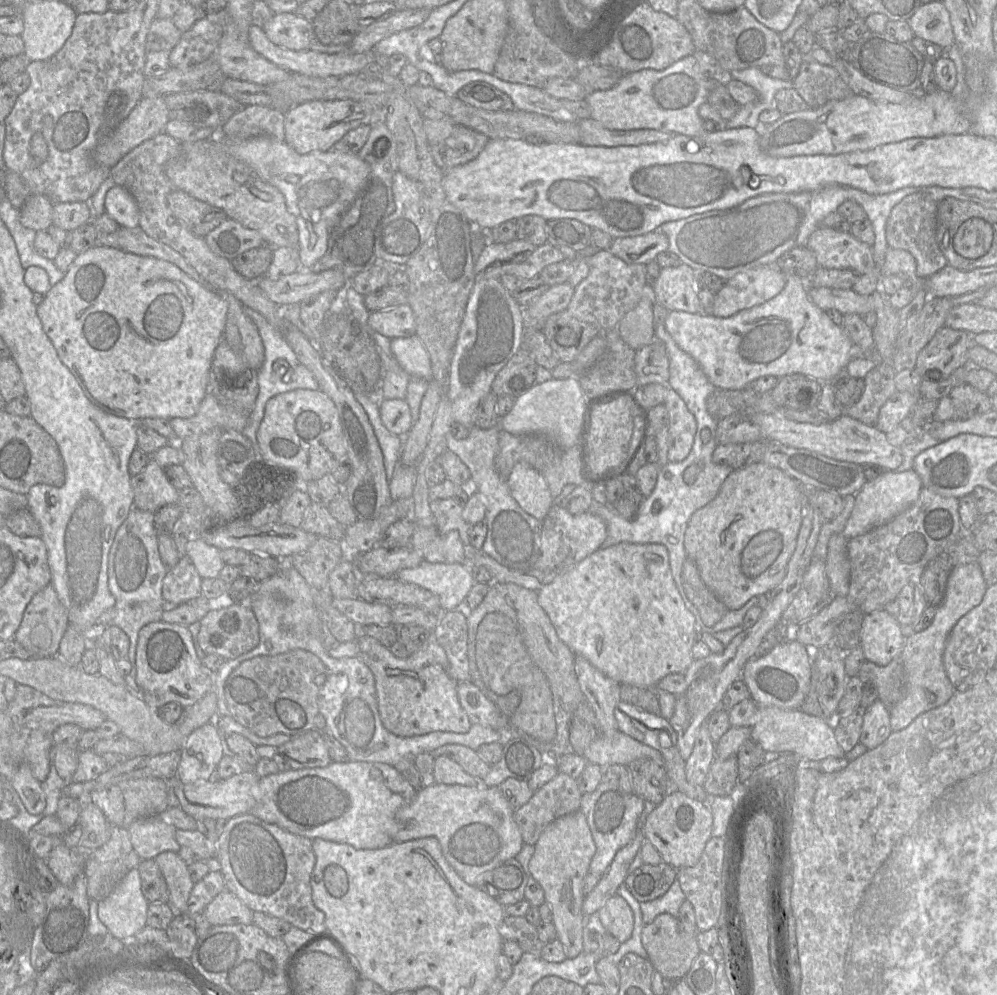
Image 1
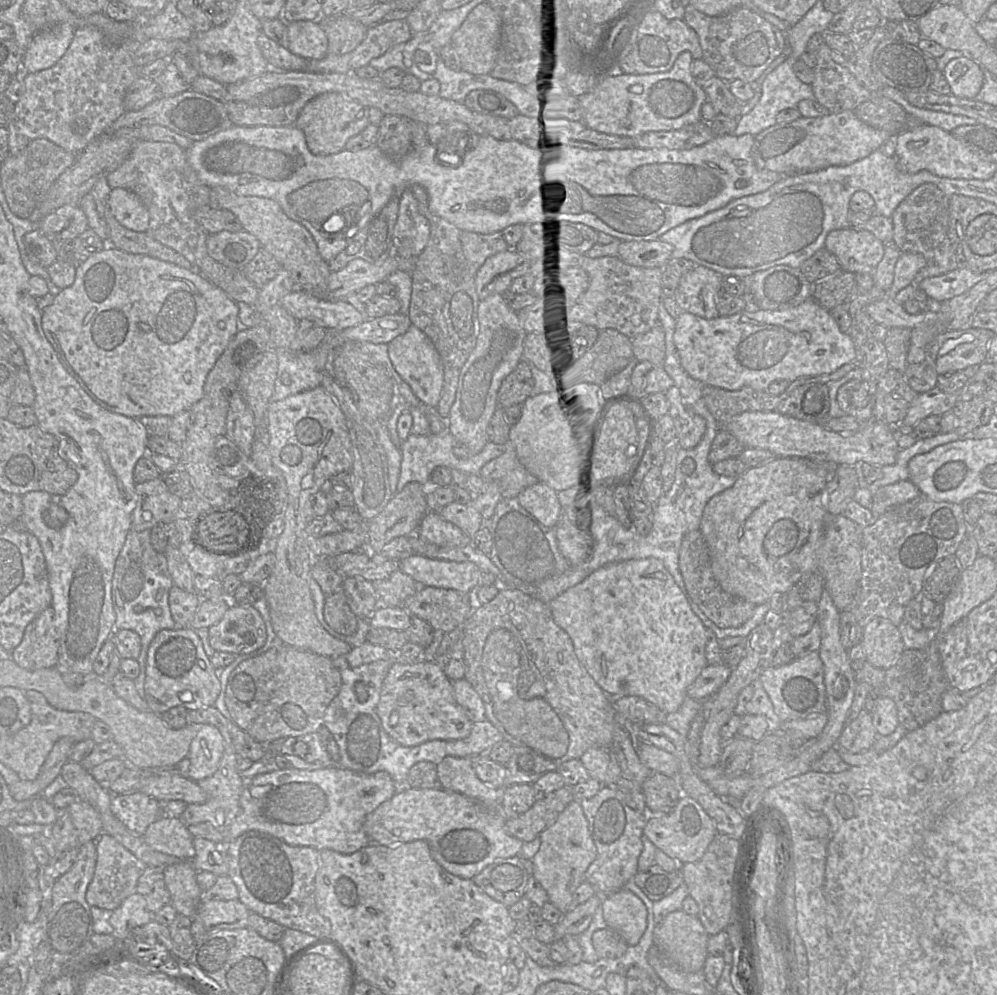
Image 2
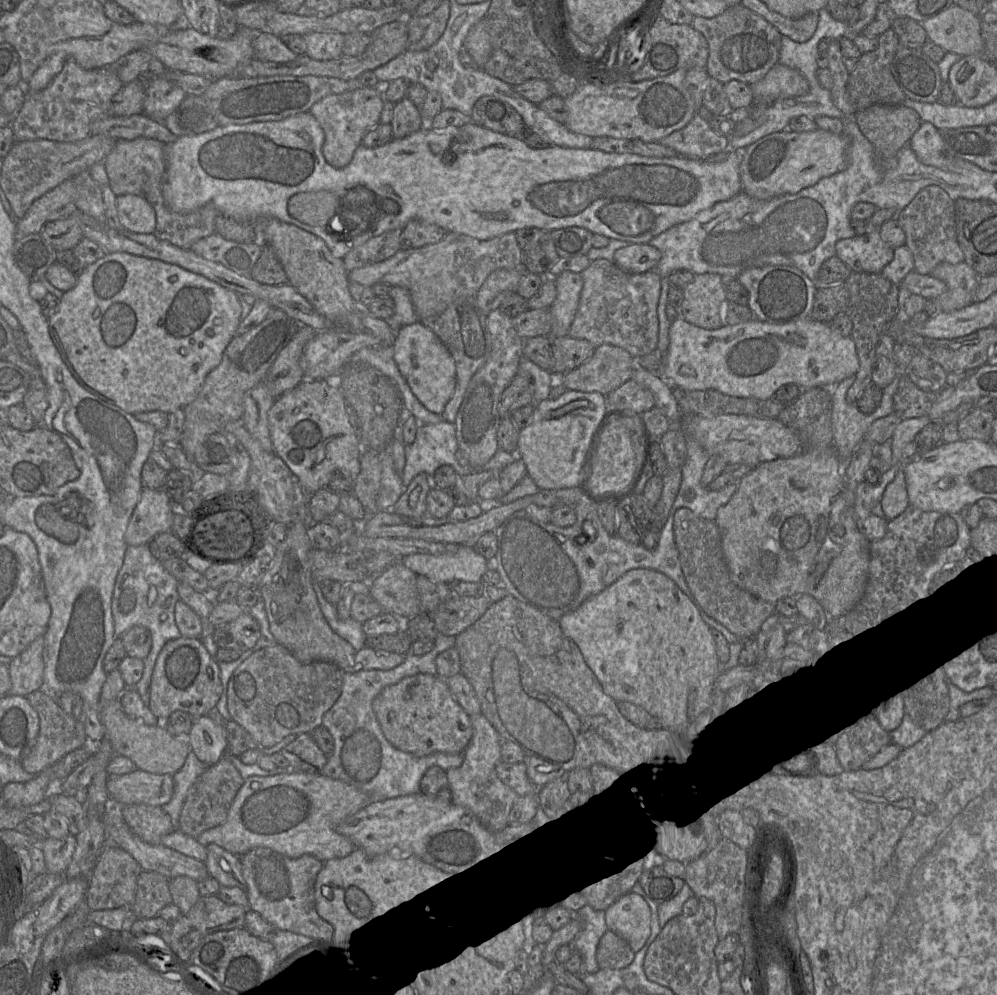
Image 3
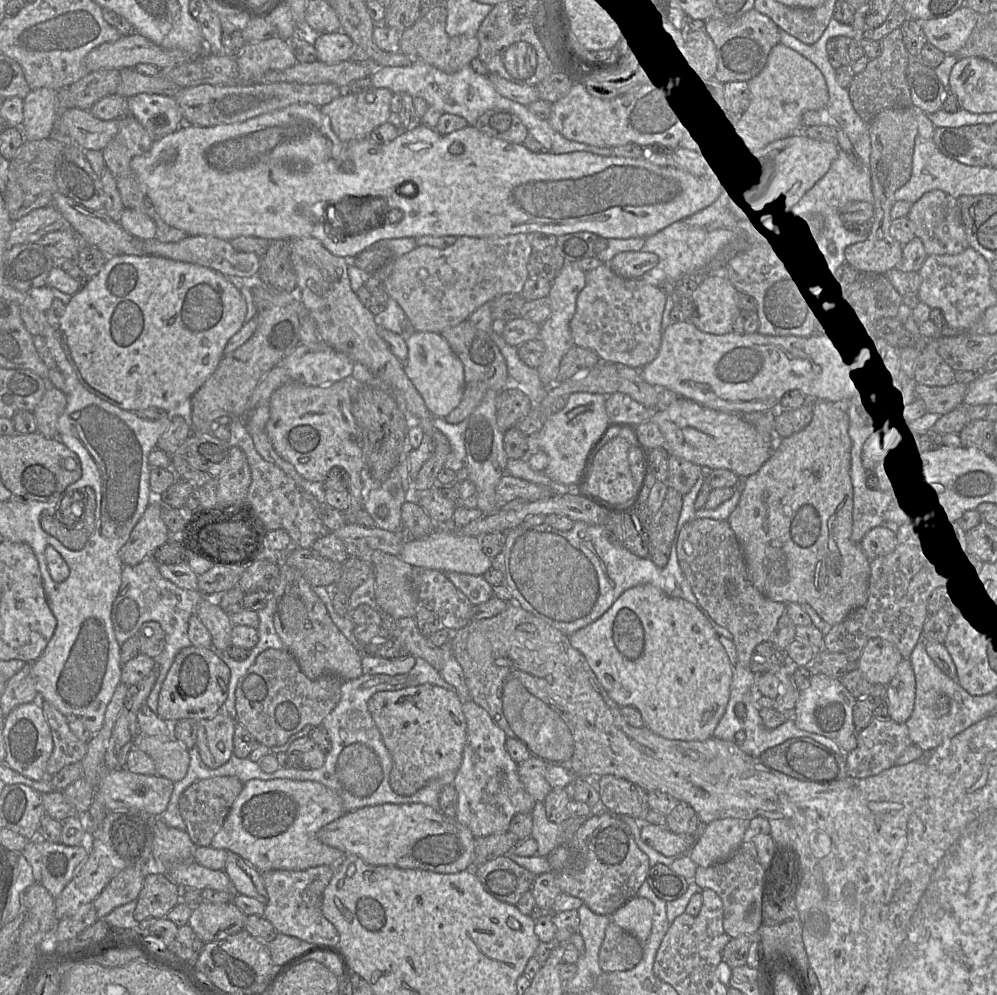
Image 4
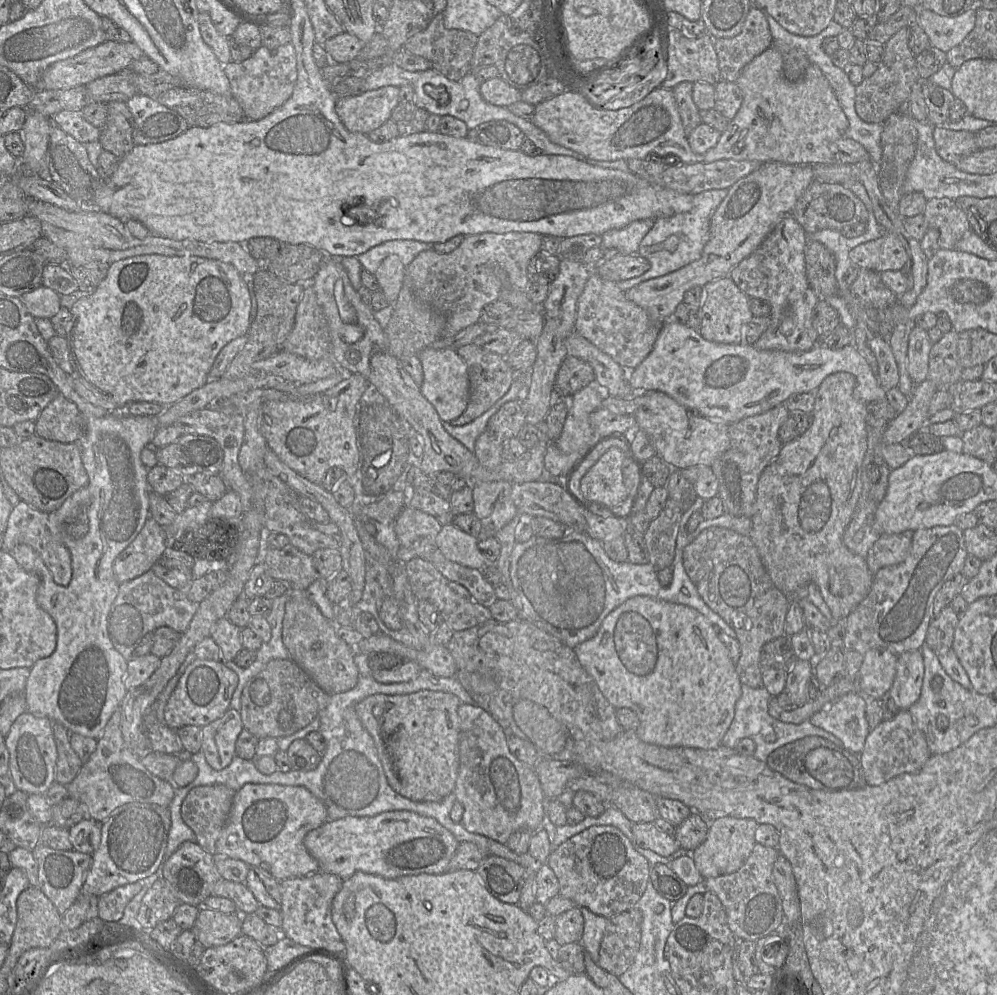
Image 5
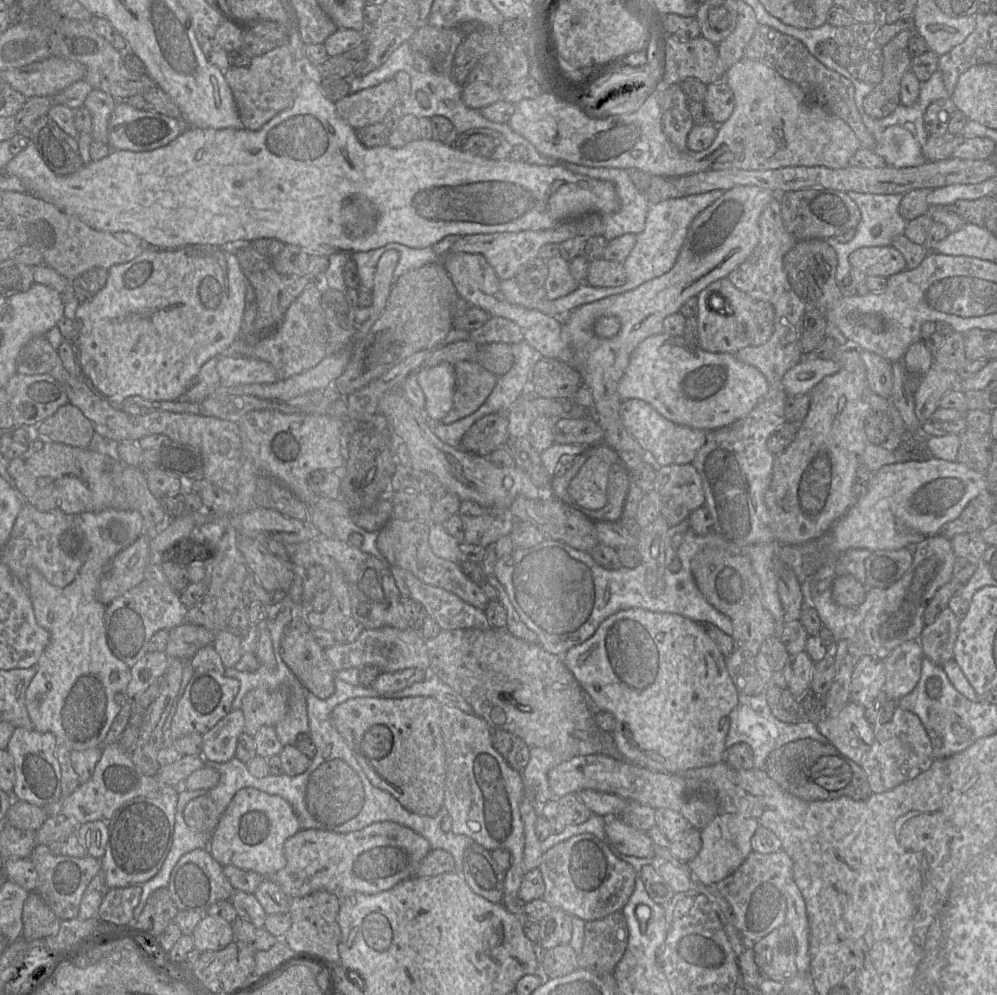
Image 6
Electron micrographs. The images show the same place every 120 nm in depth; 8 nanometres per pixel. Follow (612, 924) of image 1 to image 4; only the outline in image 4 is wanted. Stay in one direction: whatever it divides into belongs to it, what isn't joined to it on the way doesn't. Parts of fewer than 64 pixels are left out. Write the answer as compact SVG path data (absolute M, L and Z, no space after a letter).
M635 896L616 910L611 921L645 943L651 933L654 905L646 898Z

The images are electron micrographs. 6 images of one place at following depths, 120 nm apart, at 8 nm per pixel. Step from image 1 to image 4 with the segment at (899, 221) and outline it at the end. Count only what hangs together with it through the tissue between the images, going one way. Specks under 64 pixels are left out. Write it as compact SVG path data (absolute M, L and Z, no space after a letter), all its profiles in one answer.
M932 190L912 203L907 215L914 225L915 237L924 245L927 255L956 255L968 247L961 210L957 200L941 191Z

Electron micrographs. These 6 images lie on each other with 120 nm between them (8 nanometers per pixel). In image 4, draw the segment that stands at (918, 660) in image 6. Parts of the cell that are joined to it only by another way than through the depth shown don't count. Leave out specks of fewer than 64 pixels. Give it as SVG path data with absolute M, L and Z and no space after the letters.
M904 658L897 672L885 688L888 716L895 722L905 723L913 712L916 696L916 681L911 662Z

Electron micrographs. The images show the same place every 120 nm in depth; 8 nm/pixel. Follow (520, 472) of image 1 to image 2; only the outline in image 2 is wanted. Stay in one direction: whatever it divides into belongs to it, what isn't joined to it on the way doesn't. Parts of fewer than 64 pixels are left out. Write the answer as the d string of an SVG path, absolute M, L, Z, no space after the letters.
M539 481L521 491L517 500L525 510L549 528L556 526L562 514L556 491Z

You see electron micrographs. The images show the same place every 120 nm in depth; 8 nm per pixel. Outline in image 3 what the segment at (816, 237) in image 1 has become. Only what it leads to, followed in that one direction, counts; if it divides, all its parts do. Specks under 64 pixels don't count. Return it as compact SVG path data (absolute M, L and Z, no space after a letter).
M873 227L862 235L838 240L835 252L853 272L863 273L881 273L894 256L894 248Z

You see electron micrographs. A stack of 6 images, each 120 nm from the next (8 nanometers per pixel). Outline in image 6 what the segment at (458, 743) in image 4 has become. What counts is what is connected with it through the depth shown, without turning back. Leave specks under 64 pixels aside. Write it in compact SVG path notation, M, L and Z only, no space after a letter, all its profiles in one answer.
M430 696L404 698L357 697L338 705L333 710L332 721L348 746L356 753L359 764L375 787L390 793L408 810L420 815L434 817L442 808L445 808L444 800L447 772L447 749L445 747L441 726L441 711L445 706L447 705L442 705L436 698Z

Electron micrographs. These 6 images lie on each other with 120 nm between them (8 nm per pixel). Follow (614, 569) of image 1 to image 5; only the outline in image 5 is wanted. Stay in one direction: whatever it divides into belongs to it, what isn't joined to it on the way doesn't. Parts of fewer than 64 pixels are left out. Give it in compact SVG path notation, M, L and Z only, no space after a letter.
M648 596L629 598L604 618L592 638L575 646L573 651L613 707L628 708L636 713L639 726L635 733L643 742L700 749L721 745L741 695L741 683L735 663L719 640L714 625L694 608Z

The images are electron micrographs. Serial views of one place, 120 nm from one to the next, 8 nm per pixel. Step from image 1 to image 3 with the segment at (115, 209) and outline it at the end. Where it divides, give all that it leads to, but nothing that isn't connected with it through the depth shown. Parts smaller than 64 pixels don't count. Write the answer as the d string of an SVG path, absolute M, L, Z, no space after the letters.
M132 194L116 198L118 217L123 227L130 232L153 234L156 216L153 207L142 197Z

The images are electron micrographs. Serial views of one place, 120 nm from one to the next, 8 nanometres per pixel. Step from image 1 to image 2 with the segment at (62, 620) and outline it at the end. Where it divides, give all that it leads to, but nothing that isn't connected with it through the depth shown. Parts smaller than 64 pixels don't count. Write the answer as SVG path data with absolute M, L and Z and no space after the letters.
M49 606L27 625L20 644L11 652L11 659L30 671L56 667L59 645L55 613Z

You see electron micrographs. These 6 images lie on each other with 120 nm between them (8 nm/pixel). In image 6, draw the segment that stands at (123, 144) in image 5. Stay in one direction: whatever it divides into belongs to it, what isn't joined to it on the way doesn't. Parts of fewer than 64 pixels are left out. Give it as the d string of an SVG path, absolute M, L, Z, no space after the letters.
M93 89L87 96L84 107L92 117L92 138L94 141L108 143L108 125L118 101L99 89Z

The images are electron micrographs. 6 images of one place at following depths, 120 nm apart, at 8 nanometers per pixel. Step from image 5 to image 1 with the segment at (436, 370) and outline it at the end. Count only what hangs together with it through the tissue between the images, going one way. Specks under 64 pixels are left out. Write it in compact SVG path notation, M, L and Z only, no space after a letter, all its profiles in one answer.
M415 334L410 337L393 338L390 349L399 366L411 377L427 381L432 379L432 367L429 354Z

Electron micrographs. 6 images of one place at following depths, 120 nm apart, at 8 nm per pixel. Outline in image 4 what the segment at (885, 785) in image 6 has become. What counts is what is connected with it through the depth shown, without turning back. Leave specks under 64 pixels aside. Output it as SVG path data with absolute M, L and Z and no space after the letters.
M873 717L870 723L856 733L857 746L847 753L847 774L856 778L874 776L896 765L903 751L912 745L906 723L898 723L888 718Z

